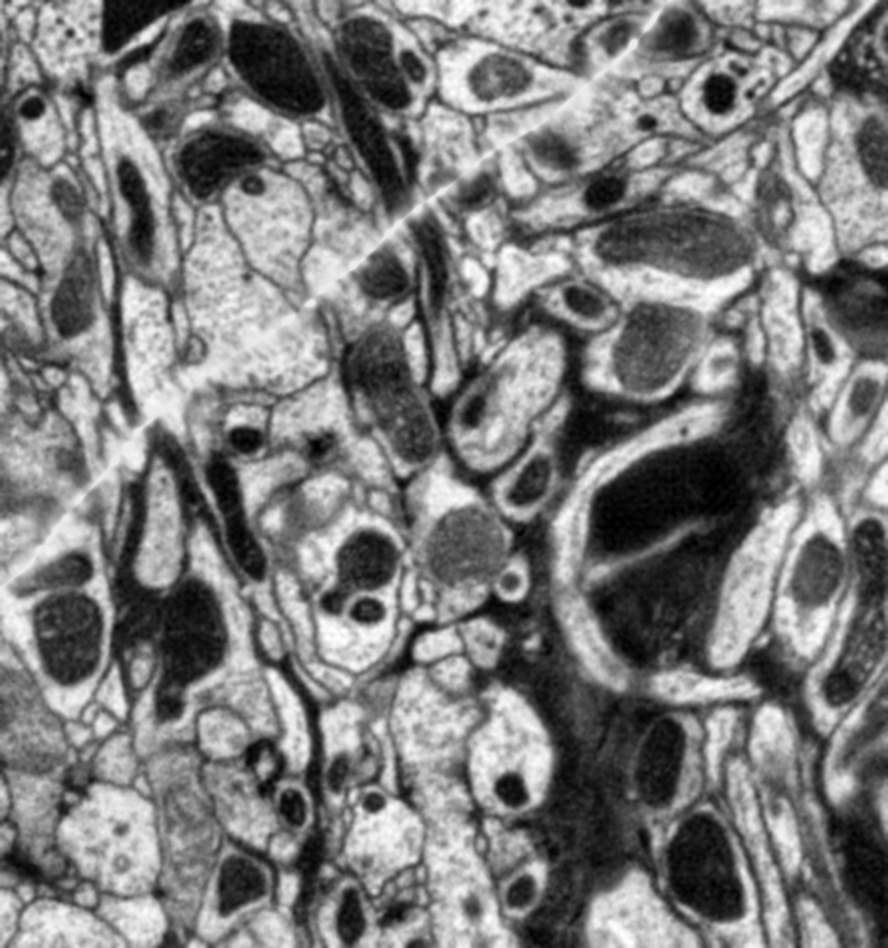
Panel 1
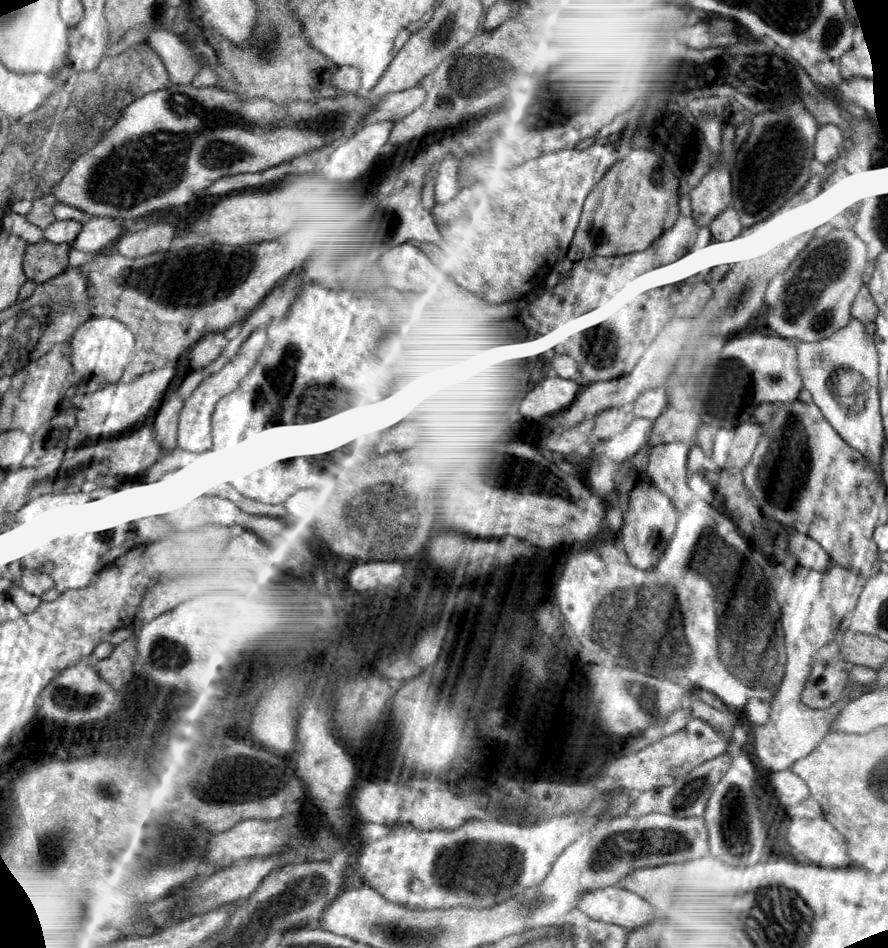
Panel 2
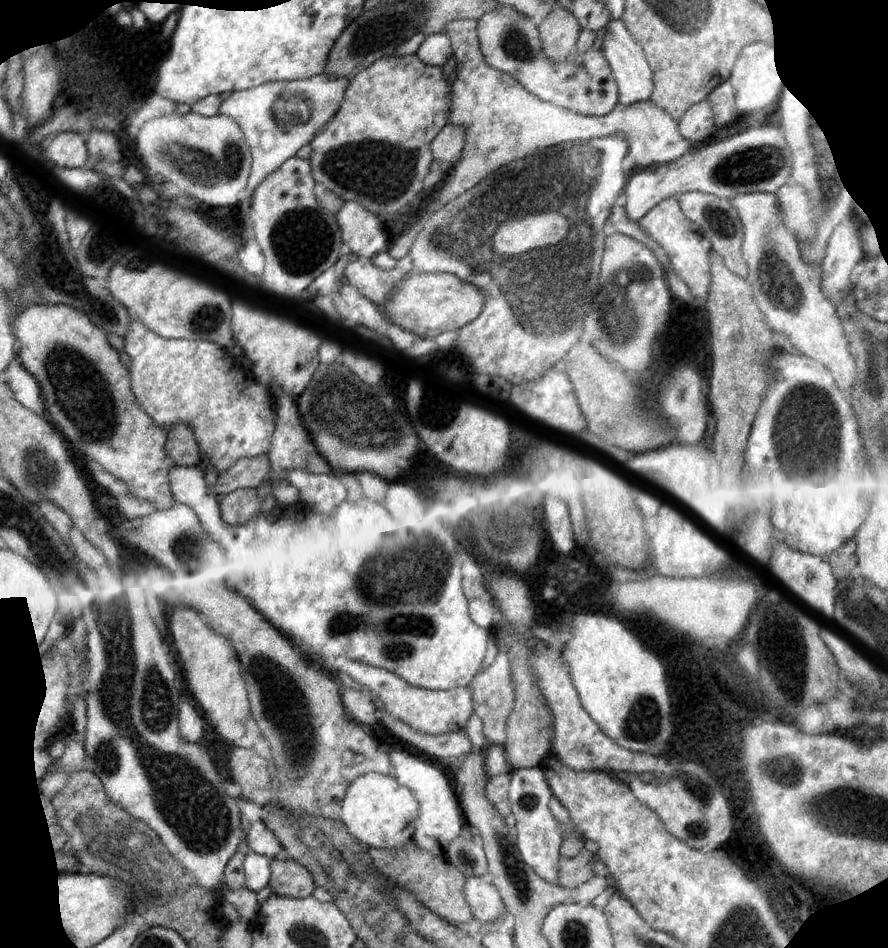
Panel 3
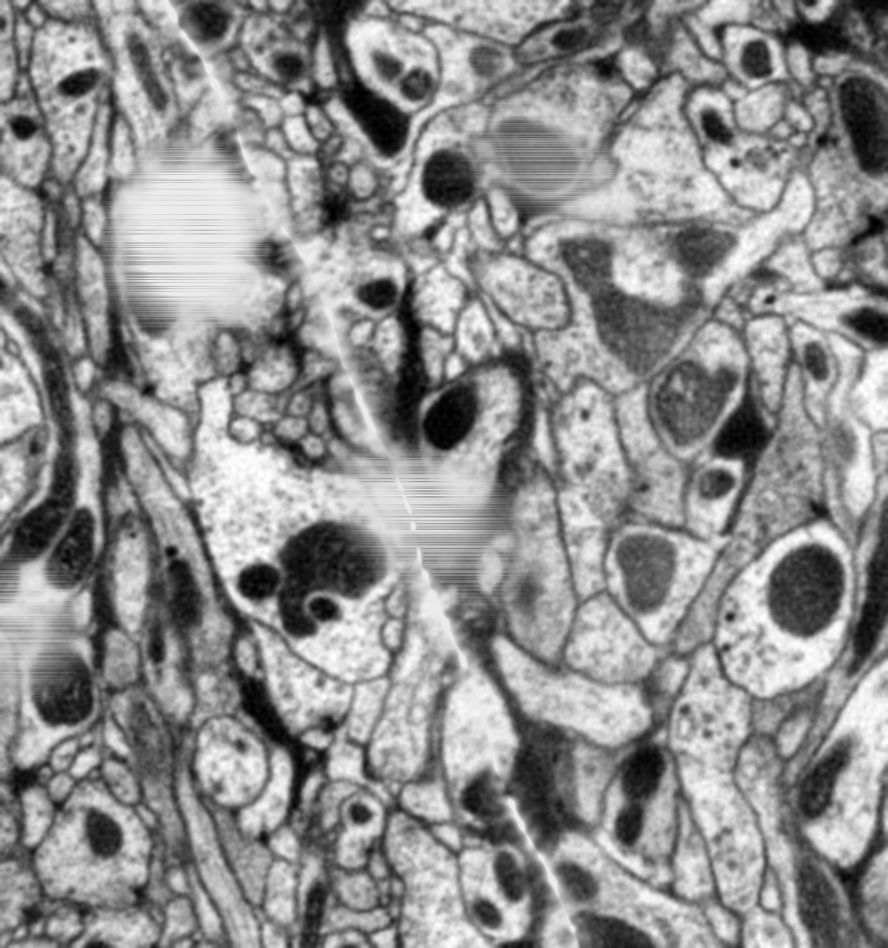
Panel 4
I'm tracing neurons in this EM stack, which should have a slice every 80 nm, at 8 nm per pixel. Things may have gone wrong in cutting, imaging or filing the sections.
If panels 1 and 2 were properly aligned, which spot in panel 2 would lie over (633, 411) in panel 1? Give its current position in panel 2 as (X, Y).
(570, 630)

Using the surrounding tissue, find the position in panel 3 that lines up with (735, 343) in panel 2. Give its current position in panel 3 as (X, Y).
(257, 234)

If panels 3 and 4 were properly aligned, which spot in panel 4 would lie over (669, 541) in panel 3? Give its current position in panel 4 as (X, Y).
(585, 634)

